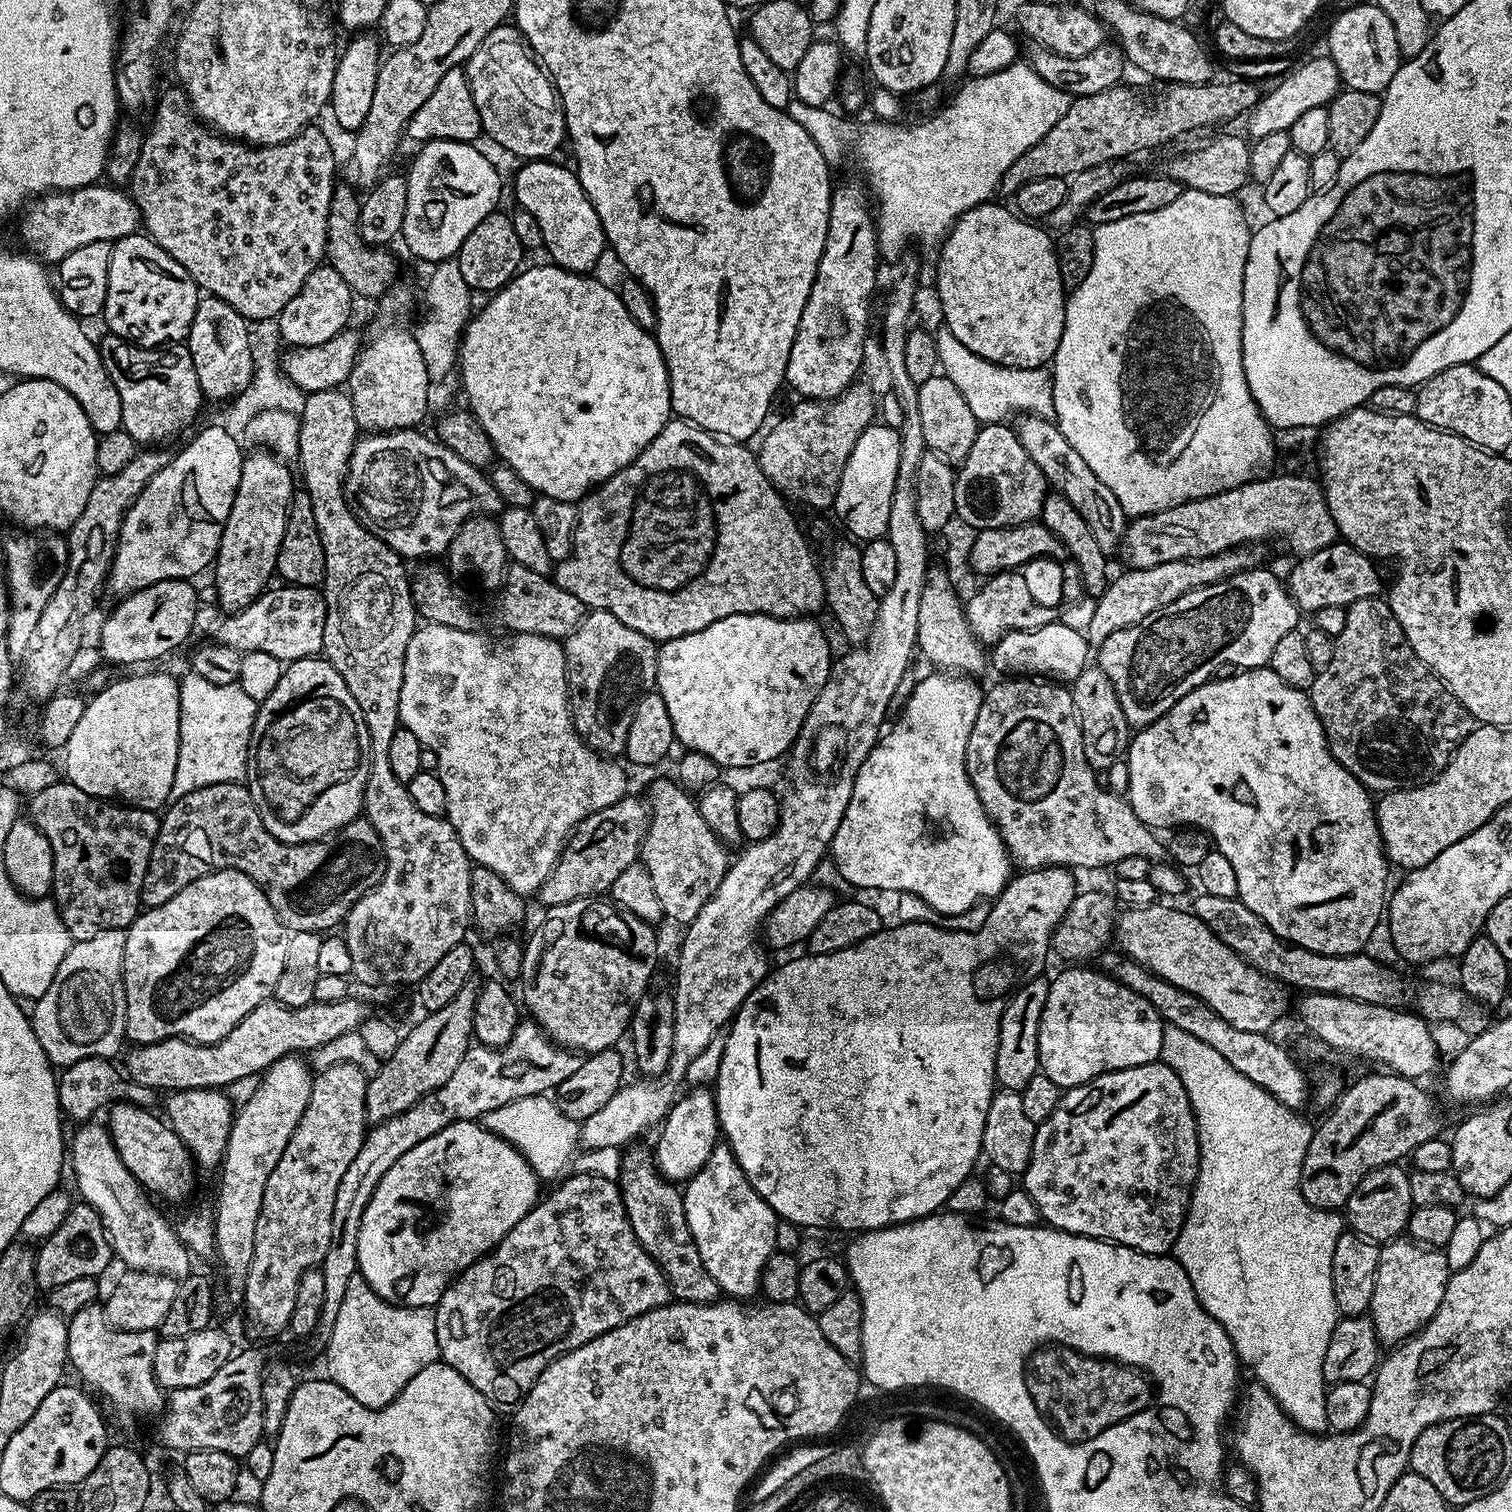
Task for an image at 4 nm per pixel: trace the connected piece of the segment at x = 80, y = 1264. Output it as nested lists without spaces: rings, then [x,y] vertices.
[[[76,1202],[71,1205],[69,1213],[63,1219],[62,1224],[35,1249],[36,1253],[36,1286],[40,1290],[51,1290],[62,1286],[65,1282],[74,1282],[77,1278],[97,1278],[108,1268],[108,1263],[113,1263],[114,1257],[112,1247],[108,1244],[108,1236],[104,1232],[104,1227],[100,1221],[100,1215],[95,1210],[83,1202]]]

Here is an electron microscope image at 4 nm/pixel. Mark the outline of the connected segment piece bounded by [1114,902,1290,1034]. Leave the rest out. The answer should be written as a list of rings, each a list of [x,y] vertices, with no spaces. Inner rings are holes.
[[[1157,902],[1149,908],[1130,908],[1119,913],[1114,929],[1115,939],[1120,939],[1119,951],[1146,966],[1155,976],[1160,976],[1166,982],[1202,998],[1202,1002],[1222,1014],[1222,1018],[1226,1018],[1230,1026],[1238,1030],[1271,1033],[1271,1028],[1283,1018],[1284,1011],[1288,1008],[1289,989],[1274,977],[1264,976],[1257,968],[1247,964],[1191,911],[1179,912],[1176,908],[1163,908],[1162,904]]]

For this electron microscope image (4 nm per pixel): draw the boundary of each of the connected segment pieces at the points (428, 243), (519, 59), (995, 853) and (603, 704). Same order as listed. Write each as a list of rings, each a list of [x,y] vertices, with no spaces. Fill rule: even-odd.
[[[430,140],[419,145],[420,153],[412,160],[412,169],[406,172],[408,197],[402,241],[420,260],[451,260],[460,251],[466,234],[492,212],[497,211],[500,200],[500,176],[496,168],[476,149],[475,143],[463,144],[457,140]]]
[[[511,23],[499,24],[474,50],[474,54],[466,65],[470,94],[474,94],[474,106],[478,106],[480,127],[485,137],[489,136],[500,148],[513,152],[516,156],[524,156],[525,161],[543,160],[555,157],[560,143],[565,143],[566,129],[564,126],[564,107],[560,104],[560,95],[547,72],[538,63],[530,51],[520,29]]]
[[[960,674],[932,675],[936,676],[928,676],[925,680],[917,682],[916,689],[908,696],[908,705],[905,706],[904,713],[900,716],[900,721],[892,729],[889,727],[881,735],[876,745],[870,750],[866,762],[862,762],[862,766],[856,775],[854,790],[850,794],[850,802],[846,806],[846,814],[832,839],[830,859],[836,864],[836,868],[840,871],[845,885],[849,886],[849,884],[852,884],[851,887],[853,889],[880,887],[882,890],[894,891],[897,894],[909,892],[909,897],[921,900],[922,903],[928,905],[933,913],[935,911],[941,912],[941,917],[947,918],[949,916],[957,916],[966,910],[977,907],[981,902],[984,902],[980,900],[989,899],[988,901],[991,901],[999,896],[1014,875],[1014,861],[1009,856],[1008,847],[1004,844],[1004,839],[1000,836],[996,825],[993,824],[992,819],[986,814],[986,810],[970,782],[968,771],[966,770],[966,762],[964,761],[966,742],[970,738],[970,730],[974,730],[974,718],[978,718],[978,710],[984,701],[985,689],[983,687],[979,688],[975,679],[965,678]]]
[[[601,608],[585,611],[582,622],[563,641],[568,671],[568,705],[572,707],[572,721],[576,732],[600,755],[616,758],[626,746],[626,734],[630,734],[630,722],[634,719],[634,706],[647,692],[656,688],[657,641],[630,630],[626,622],[618,622],[612,612]]]

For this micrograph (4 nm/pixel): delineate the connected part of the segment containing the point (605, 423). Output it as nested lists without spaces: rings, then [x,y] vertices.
[[[551,262],[540,264],[537,268],[527,268],[517,272],[489,299],[492,301],[481,312],[479,309],[469,319],[467,326],[464,327],[464,335],[460,338],[458,376],[460,372],[460,380],[464,383],[464,396],[468,399],[467,407],[482,426],[482,430],[490,434],[490,442],[496,447],[499,459],[507,467],[514,469],[537,494],[579,502],[597,484],[605,484],[611,476],[618,474],[618,470],[634,462],[634,458],[638,458],[638,454],[646,450],[646,446],[650,446],[650,442],[654,442],[654,438],[658,438],[658,434],[667,426],[673,415],[668,371],[660,348],[656,345],[655,335],[649,329],[638,326],[634,318],[630,318],[615,287],[607,288],[602,281],[595,280],[595,275],[567,272],[565,268],[559,268]]]

